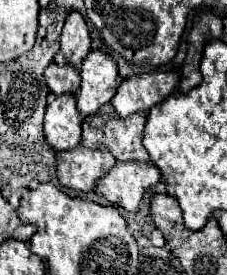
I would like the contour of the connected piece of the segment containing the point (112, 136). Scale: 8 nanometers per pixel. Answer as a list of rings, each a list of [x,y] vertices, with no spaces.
[[[107,103],[107,105],[103,105],[103,109],[99,109],[99,113],[93,113],[91,117],[83,119],[81,145],[89,147],[89,149],[109,151],[117,161],[149,161],[149,155],[141,143],[145,119],[147,119],[147,113],[135,113],[127,119],[119,119],[113,105]]]

